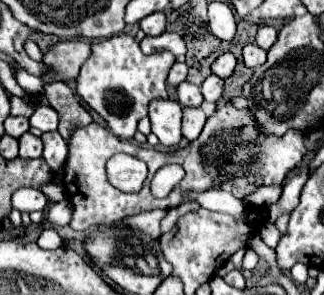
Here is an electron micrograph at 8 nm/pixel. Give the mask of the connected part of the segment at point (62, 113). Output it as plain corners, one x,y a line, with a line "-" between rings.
45,82
45,96
49,100
49,106
59,114
59,134
65,142
69,142
77,128
91,124
89,112
79,104
75,92
65,82

